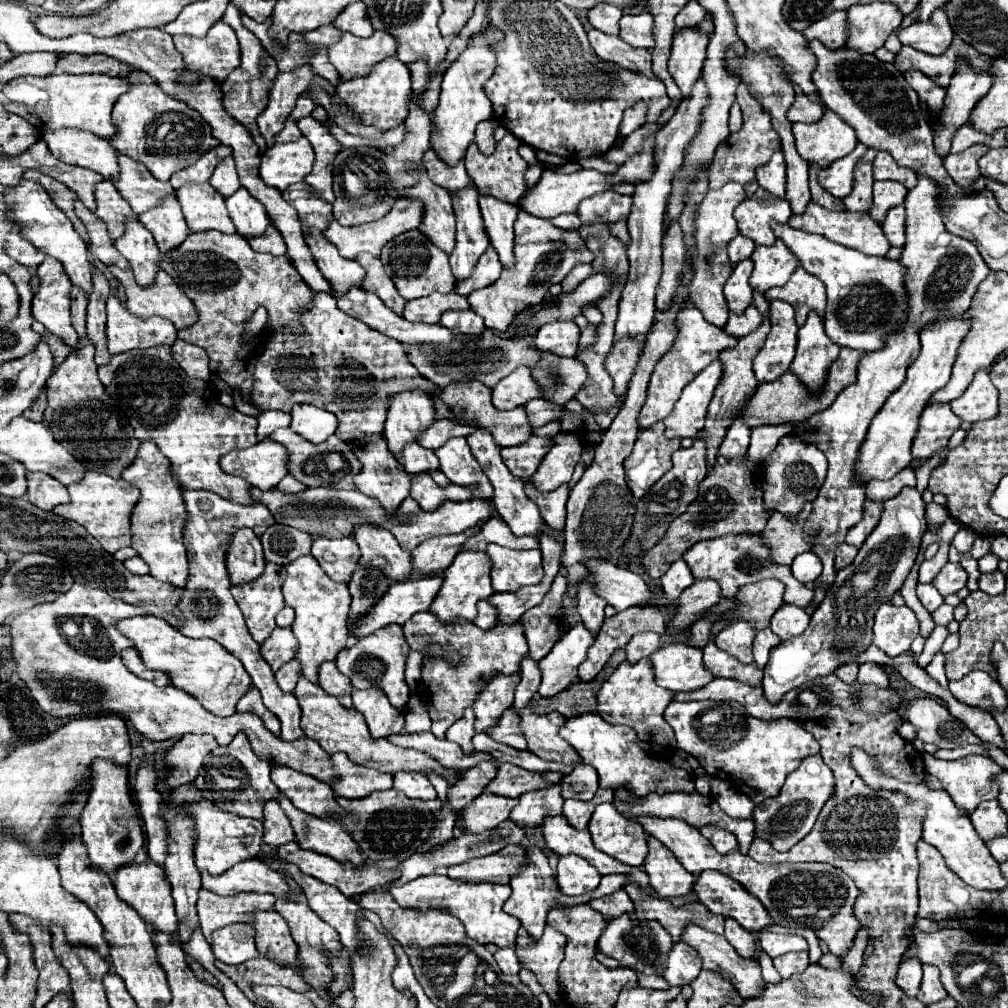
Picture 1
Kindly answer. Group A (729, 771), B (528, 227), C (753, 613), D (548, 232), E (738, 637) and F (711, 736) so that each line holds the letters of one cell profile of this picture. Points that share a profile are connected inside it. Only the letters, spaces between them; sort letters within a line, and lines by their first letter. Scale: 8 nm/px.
A F
B D
C
E

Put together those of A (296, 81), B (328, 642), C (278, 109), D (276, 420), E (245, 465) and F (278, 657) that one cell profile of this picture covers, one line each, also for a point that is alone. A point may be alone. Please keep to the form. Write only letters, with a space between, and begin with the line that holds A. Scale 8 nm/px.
A C
B
D
E
F

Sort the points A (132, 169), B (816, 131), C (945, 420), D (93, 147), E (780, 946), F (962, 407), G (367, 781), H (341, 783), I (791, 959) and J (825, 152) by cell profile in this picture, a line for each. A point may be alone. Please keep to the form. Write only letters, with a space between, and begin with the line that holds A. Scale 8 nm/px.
A
B J
C
D
E
F
G H
I

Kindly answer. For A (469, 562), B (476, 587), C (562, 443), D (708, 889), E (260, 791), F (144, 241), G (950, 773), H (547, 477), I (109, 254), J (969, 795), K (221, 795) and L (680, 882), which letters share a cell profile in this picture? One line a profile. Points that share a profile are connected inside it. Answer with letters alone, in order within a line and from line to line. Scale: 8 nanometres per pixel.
A B
C H
D
E K
F
G J
I
L

